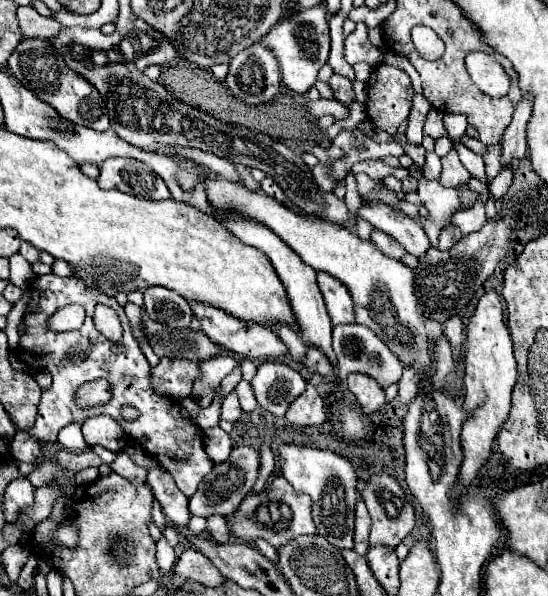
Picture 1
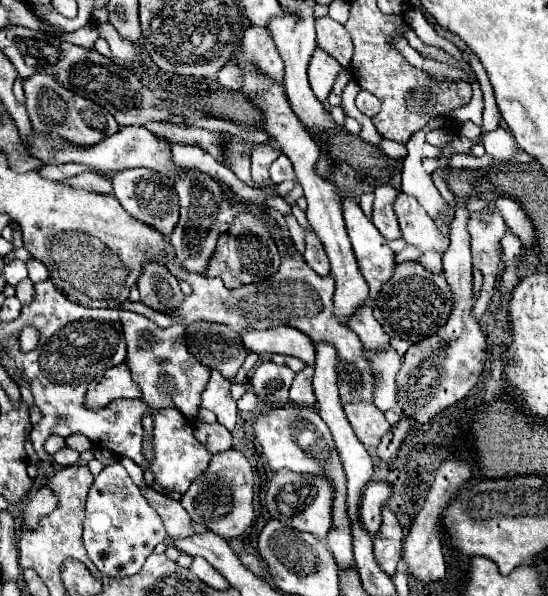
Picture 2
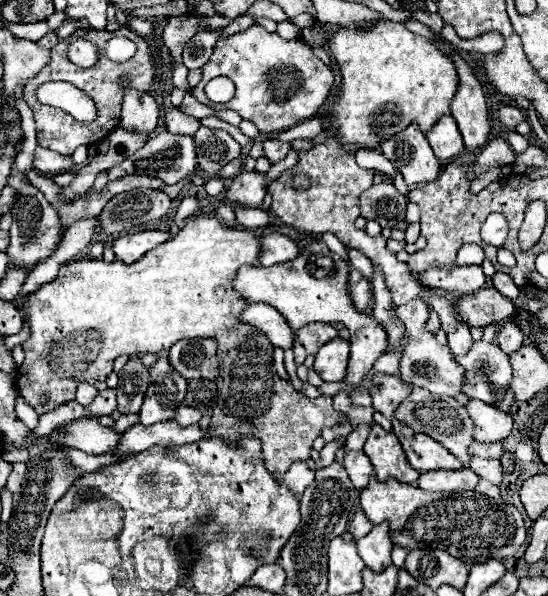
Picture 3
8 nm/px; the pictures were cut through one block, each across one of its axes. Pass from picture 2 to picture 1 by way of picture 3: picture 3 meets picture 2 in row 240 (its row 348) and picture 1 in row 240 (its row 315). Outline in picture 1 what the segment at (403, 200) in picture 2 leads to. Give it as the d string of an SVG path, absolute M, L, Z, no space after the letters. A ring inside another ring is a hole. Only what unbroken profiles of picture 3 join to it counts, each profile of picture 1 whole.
M362 204L356 216L368 220L376 230L396 238L404 250L416 258L424 258L424 252L430 248L430 240L422 226L386 204Z

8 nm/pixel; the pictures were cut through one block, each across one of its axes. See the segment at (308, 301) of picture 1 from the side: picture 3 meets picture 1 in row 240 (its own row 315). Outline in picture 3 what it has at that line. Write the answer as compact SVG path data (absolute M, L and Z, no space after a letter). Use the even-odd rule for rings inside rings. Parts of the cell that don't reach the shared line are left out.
M264 302L250 304L240 318L242 322L252 324L260 332L264 332L274 346L284 350L294 346L294 330L288 326L288 320L278 310L272 310L272 306Z

